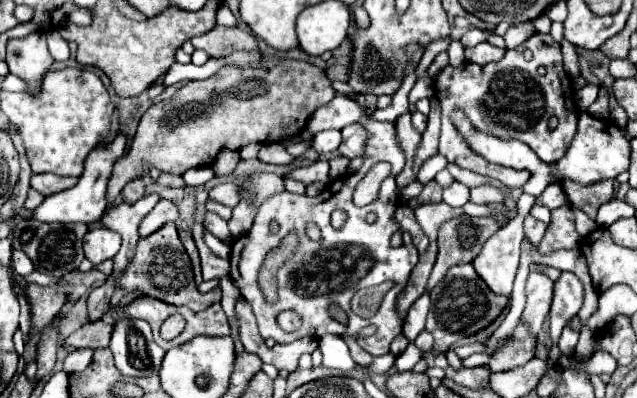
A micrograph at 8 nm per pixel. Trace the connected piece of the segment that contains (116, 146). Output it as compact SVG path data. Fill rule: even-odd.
M120 129L112 143L108 143L106 147L100 147L96 151L90 151L90 155L84 161L84 173L80 175L78 183L72 189L66 189L66 191L46 197L44 203L34 211L34 219L44 221L44 223L86 223L86 225L96 223L108 207L108 201L106 201L108 177L112 175L116 161L124 155L125 150L126 131Z

